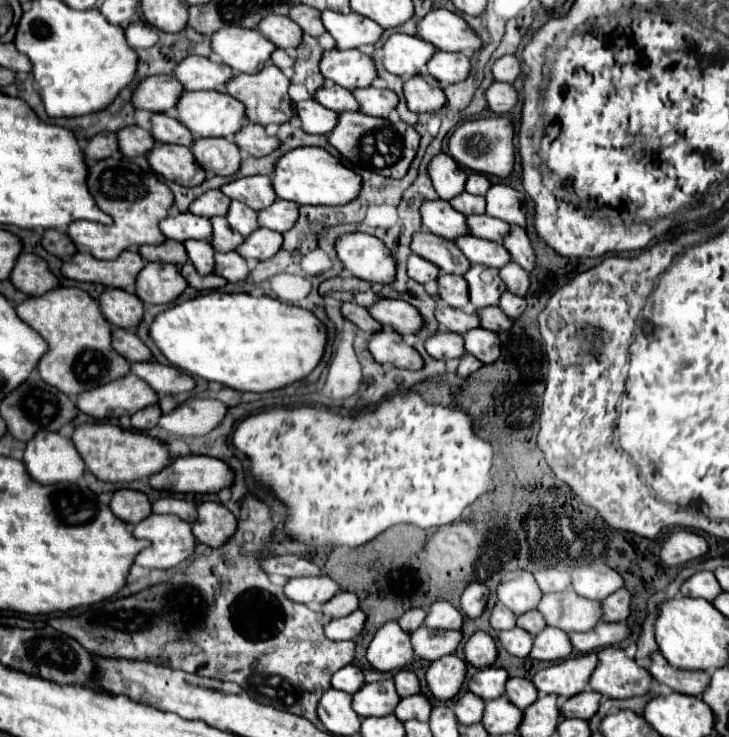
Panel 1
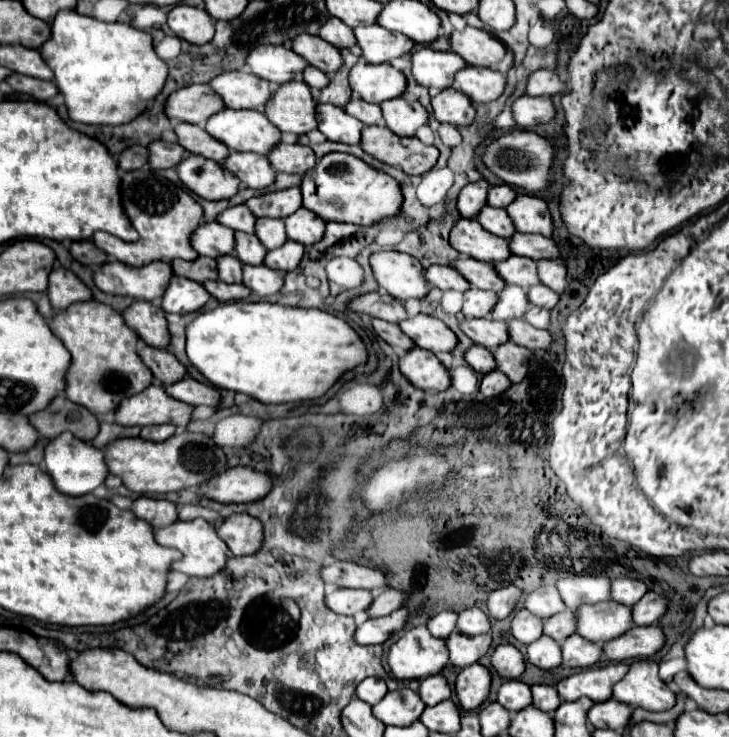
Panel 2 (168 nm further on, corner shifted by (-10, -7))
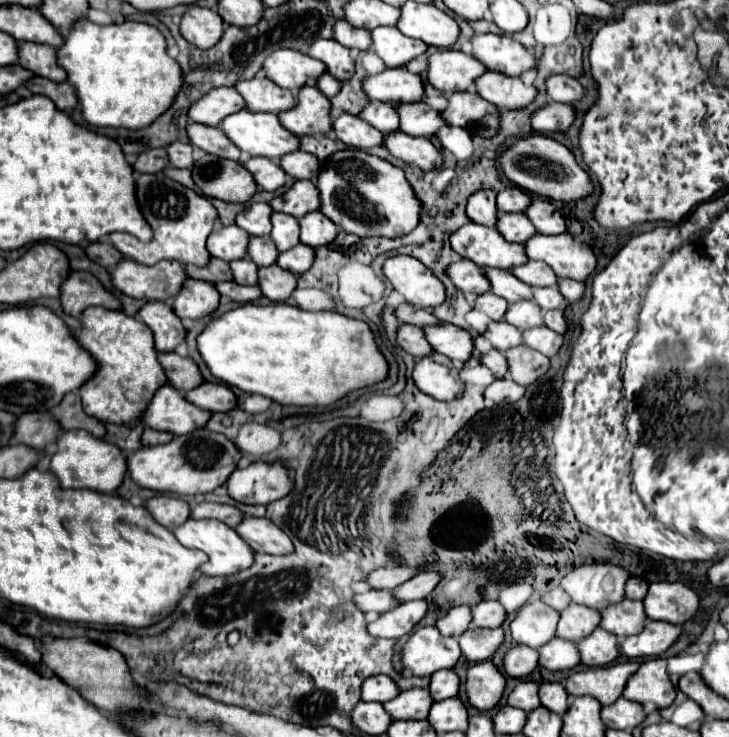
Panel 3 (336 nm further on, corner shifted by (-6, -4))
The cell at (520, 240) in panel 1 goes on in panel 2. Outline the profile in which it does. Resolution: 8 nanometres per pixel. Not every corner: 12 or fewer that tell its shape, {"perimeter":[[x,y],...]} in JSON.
{"perimeter":[[540,260],[542,284],[562,294],[568,286],[566,266]]}

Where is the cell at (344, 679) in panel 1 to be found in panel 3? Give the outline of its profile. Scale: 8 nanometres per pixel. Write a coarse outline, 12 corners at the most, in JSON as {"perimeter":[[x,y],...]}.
{"perimeter":[[388,675],[362,683],[362,701],[384,703],[398,695]]}

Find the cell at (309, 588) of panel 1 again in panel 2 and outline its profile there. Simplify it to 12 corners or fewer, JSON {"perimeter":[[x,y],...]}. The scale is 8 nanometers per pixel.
{"perimeter":[[368,590],[326,594],[326,606],[348,614],[359,626],[368,620],[374,594]]}

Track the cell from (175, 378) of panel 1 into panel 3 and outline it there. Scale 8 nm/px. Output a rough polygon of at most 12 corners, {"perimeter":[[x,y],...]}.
{"perimeter":[[202,383],[186,401],[210,413],[236,407],[236,395],[222,383]]}

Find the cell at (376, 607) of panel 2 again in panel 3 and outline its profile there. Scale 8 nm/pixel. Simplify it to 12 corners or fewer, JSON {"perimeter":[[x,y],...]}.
{"perimeter":[[418,573],[392,589],[400,603],[424,599],[440,581],[438,573]]}

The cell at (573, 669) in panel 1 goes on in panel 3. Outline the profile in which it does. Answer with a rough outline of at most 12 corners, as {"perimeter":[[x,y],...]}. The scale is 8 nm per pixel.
{"perimeter":[[638,661],[578,671],[566,679],[570,697],[610,705],[622,695]]}

